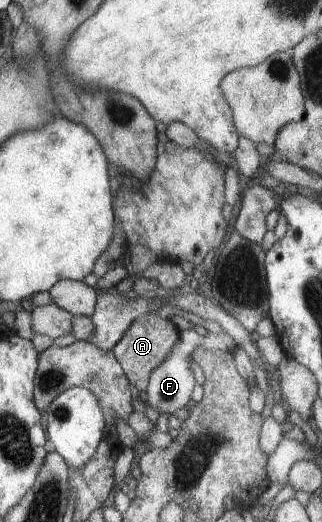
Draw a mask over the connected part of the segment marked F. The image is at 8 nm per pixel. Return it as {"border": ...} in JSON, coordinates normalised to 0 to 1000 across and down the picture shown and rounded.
{"border":[[[593,630],[568,632],[556,638],[550,659],[522,674],[522,680],[463,715],[460,734],[453,739],[457,776],[491,793],[525,793],[543,789],[550,782],[584,780],[596,768],[590,759],[602,741],[599,715],[593,705],[599,699],[587,695],[593,676],[606,665],[630,665],[646,669],[689,669],[714,676],[736,663],[727,648],[711,640],[693,638],[643,638],[634,646],[618,644]]]}

